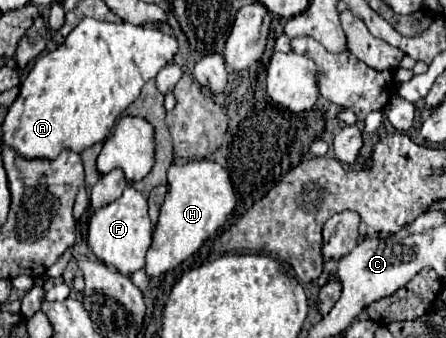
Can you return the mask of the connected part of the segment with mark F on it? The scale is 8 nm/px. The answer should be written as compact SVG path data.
M132 185L120 199L96 209L88 225L88 247L100 261L114 265L122 275L132 275L144 267L144 255L150 247L150 241L152 221L148 217L148 205L142 193L138 193Z

